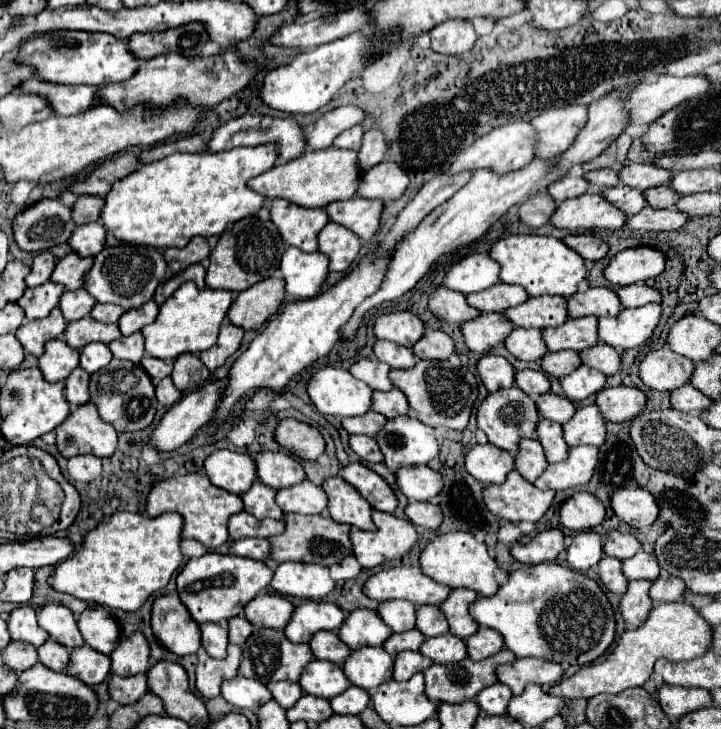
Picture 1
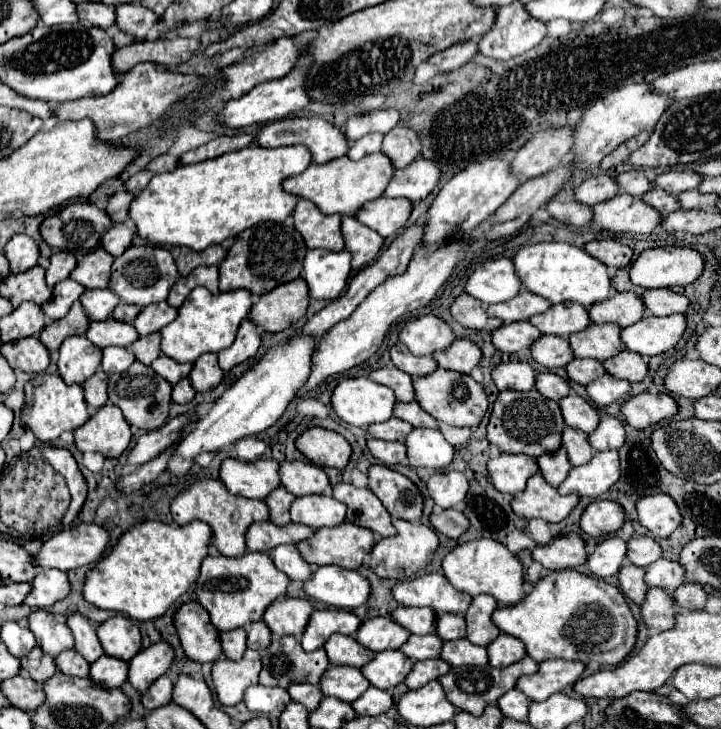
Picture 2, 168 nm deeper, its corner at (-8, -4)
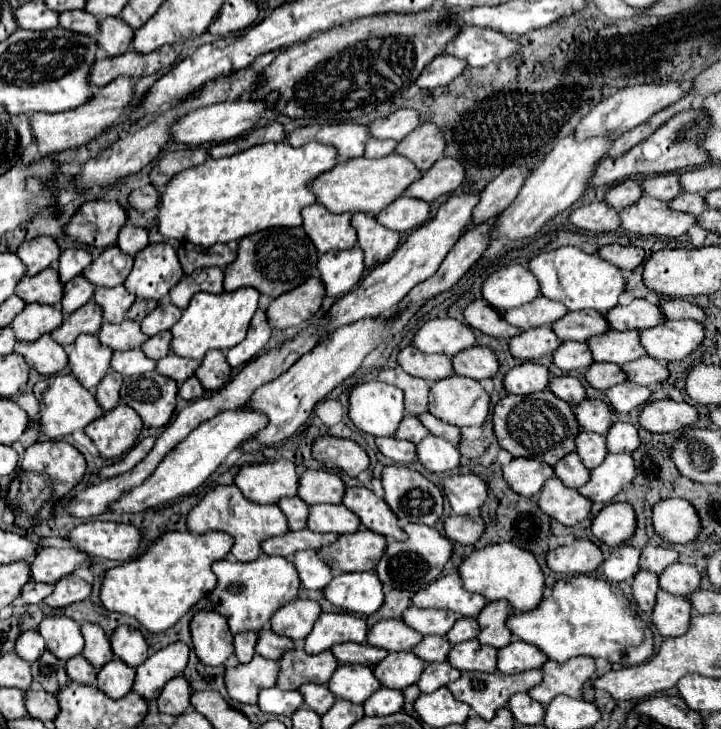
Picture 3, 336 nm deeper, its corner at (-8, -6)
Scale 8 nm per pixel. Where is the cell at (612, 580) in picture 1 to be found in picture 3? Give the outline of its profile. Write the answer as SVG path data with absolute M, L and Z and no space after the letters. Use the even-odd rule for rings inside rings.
M641 570L633 580L633 598L643 612L651 612L655 606L655 596L659 590L659 576Z

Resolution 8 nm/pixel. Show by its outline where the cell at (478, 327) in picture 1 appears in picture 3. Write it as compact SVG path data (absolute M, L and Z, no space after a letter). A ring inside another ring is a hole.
M543 326L523 330L519 336L515 336L515 340L511 338L509 350L519 360L539 360L553 354L561 344L563 342L559 340L559 336L555 336L551 326Z

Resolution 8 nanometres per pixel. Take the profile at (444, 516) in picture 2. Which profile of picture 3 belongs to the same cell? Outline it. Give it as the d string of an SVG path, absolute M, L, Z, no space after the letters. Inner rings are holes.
M449 516L445 520L445 532L451 540L461 544L475 544L483 536L483 518L481 516Z

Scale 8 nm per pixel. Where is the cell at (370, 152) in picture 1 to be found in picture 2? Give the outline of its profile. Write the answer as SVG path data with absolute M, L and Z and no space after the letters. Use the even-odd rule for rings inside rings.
M395 126L395 130L389 130L383 138L381 152L387 154L395 168L405 168L409 162L413 162L419 156L419 136L403 126Z

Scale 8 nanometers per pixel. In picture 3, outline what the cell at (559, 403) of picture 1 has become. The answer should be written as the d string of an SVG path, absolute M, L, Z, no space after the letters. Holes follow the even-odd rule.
M583 400L573 410L579 420L579 426L587 432L607 434L613 424L613 412L603 400Z

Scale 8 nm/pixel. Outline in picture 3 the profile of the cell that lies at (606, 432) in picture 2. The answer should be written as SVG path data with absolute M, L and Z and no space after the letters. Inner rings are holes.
M615 422L607 434L609 452L633 452L639 448L639 432L633 424Z

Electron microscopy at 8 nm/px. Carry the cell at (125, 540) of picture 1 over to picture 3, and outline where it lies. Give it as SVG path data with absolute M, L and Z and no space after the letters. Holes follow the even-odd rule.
M167 532L139 558L105 572L101 602L111 612L137 618L153 634L163 632L177 624L203 596L215 590L217 576L213 576L211 564L225 560L231 548L233 536L223 532Z

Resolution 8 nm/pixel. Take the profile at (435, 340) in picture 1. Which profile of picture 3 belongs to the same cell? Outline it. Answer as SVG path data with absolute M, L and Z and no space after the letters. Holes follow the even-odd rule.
M469 348L453 356L453 368L455 374L483 380L483 378L493 378L499 372L499 362L497 356L489 348Z

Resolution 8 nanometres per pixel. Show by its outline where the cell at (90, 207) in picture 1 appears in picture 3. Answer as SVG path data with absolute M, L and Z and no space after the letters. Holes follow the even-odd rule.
M145 184L145 186L131 192L129 204L133 208L141 210L141 212L147 212L147 210L151 210L151 208L155 208L159 204L159 192L157 192L157 188L153 184Z

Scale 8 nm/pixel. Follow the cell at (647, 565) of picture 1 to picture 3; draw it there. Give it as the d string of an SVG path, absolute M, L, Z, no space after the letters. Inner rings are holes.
M671 564L661 576L659 576L659 584L663 590L667 590L669 594L675 596L683 596L687 598L689 594L693 594L699 584L701 584L701 574L695 566L689 564Z

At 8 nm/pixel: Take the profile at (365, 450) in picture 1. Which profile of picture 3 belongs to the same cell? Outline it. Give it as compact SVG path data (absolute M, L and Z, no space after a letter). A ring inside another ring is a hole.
M377 438L377 448L383 456L391 458L395 464L409 464L417 458L417 446L413 442L397 438Z

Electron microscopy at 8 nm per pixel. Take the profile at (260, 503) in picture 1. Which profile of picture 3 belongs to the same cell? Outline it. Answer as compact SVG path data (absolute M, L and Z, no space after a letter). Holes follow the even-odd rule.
M297 496L295 498L283 498L279 502L279 508L285 512L291 530L303 530L307 526L309 504L305 504L303 500L299 500Z

